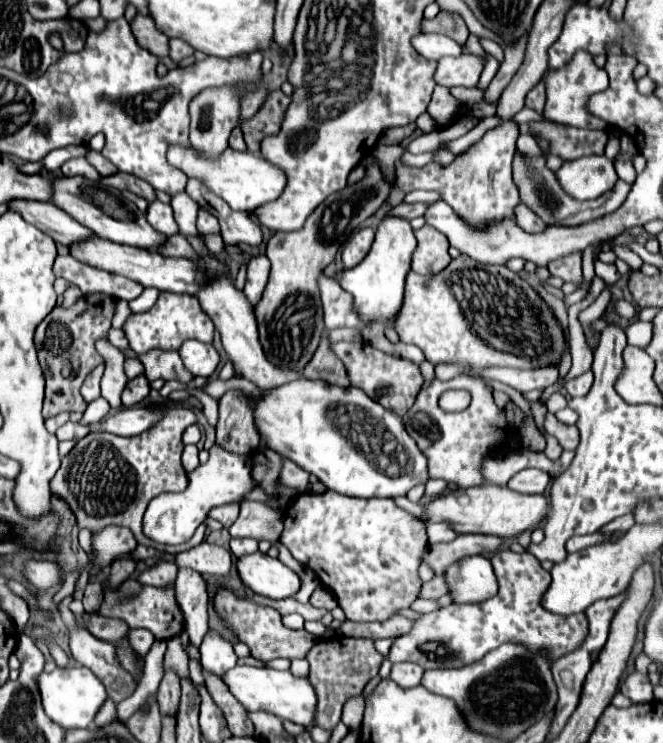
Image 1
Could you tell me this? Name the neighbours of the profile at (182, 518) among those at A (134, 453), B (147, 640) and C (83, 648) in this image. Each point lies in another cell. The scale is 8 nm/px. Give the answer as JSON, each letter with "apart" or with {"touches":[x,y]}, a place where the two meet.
{"A":{"touches":[145,511]},"B":"apart","C":"apart"}

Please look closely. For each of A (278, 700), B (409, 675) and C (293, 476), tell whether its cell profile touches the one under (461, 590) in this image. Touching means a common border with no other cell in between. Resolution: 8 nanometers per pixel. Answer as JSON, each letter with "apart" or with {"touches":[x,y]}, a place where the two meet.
{"A":"apart","B":"apart","C":"apart"}

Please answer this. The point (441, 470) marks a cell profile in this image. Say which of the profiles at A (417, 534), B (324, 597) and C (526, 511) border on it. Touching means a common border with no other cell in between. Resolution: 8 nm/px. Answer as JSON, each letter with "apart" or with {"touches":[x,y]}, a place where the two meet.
{"A":"apart","B":"apart","C":{"touches":[472,486]}}

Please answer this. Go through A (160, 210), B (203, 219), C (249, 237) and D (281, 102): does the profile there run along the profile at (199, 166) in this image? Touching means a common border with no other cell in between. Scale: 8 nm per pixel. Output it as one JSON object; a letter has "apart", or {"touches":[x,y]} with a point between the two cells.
{"A":"apart","B":"apart","C":{"touches":[219,195]},"D":{"touches":[252,152]}}

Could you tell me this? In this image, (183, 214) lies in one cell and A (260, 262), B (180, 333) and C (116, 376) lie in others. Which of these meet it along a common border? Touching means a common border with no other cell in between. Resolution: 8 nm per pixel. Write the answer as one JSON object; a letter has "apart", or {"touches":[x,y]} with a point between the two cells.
{"A":"apart","B":"apart","C":"apart"}

